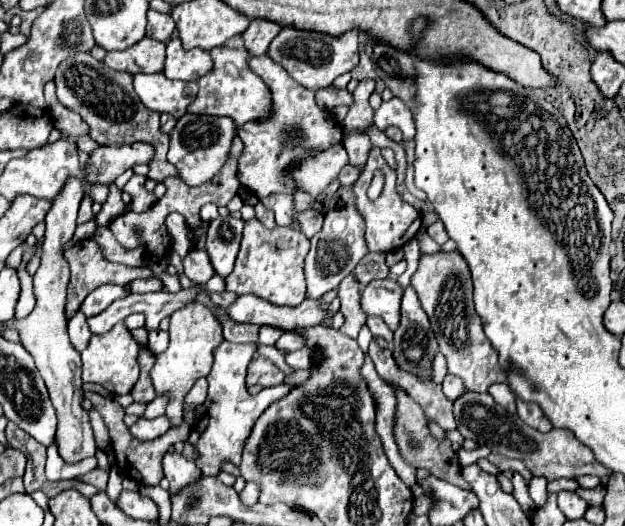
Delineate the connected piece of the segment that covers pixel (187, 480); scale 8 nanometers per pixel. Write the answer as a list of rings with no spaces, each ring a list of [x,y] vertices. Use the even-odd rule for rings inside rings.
[[[168,452],[164,456],[164,476],[170,482],[170,494],[178,494],[180,490],[200,482],[200,478],[204,476],[200,468],[196,468],[194,462],[188,462],[182,454],[176,452]]]

